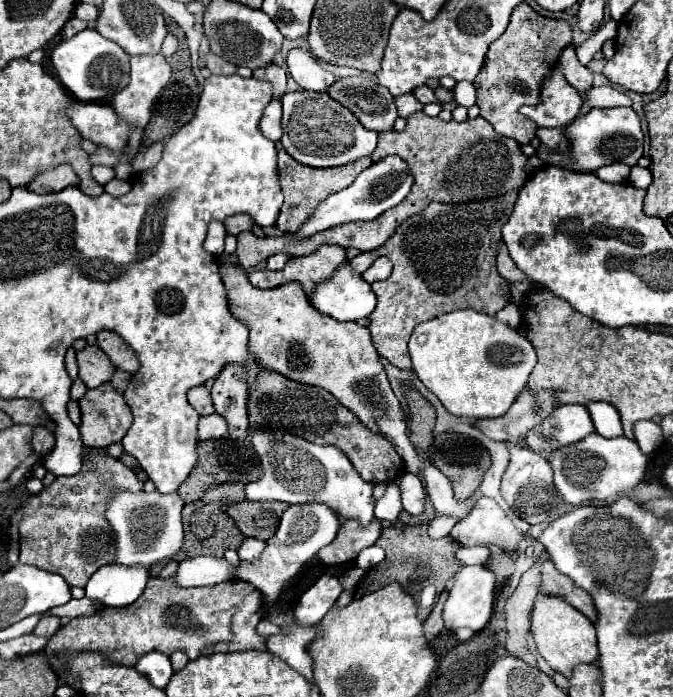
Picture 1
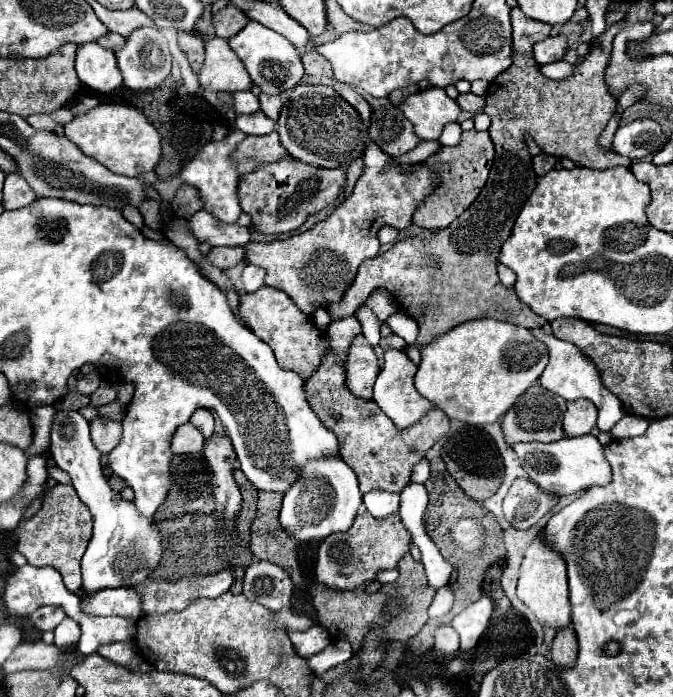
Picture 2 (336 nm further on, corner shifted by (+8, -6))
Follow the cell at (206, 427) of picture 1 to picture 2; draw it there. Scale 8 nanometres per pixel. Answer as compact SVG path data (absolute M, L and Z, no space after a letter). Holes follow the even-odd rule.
M185 423L185 425L181 425L175 431L171 449L177 455L183 455L183 453L199 453L203 449L203 443L205 443L203 433L199 433L191 423Z

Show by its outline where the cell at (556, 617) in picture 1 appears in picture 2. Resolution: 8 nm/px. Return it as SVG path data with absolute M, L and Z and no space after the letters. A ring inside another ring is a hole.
M535 537L525 551L525 559L521 563L521 573L519 573L517 597L535 613L537 621L545 629L551 627L555 631L561 631L571 625L571 605L569 605L565 561L559 557L557 551L547 549L547 545L543 545L539 537Z

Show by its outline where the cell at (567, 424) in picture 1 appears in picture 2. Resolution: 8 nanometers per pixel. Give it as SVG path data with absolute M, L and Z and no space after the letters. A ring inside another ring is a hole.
M577 399L573 403L567 403L563 429L567 437L579 437L591 433L591 429L597 423L597 407L587 399Z

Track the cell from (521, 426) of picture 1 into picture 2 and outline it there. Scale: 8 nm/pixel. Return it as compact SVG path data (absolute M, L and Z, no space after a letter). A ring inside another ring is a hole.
M535 385L531 389L527 389L523 395L517 397L517 401L513 403L513 407L505 413L503 421L501 421L501 429L505 435L505 441L513 447L517 443L531 443L531 441L543 441L543 443L551 443L563 437L563 413L565 413L565 399L547 391L541 385Z

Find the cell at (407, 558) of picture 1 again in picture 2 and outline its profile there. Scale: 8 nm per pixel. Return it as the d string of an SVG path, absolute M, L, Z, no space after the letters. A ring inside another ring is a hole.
M407 553L399 561L397 581L381 585L381 589L375 593L367 593L365 585L359 585L357 589L351 589L351 591L337 591L315 581L309 587L309 595L311 595L313 607L317 609L319 623L327 629L329 637L333 641L347 637L347 641L353 645L353 651L357 651L361 645L361 639L375 623L379 625L379 629L389 641L411 639L427 623L427 609L433 601L435 591L427 583L423 563L415 561L411 553Z

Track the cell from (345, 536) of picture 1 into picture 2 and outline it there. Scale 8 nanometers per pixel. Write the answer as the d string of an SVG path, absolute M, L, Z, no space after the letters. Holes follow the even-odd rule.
M363 511L355 517L355 523L347 529L347 533L335 533L319 545L315 577L319 583L333 589L355 589L357 585L373 581L379 569L397 567L399 559L409 551L409 543L411 535L403 523L399 523L399 515L377 519Z

